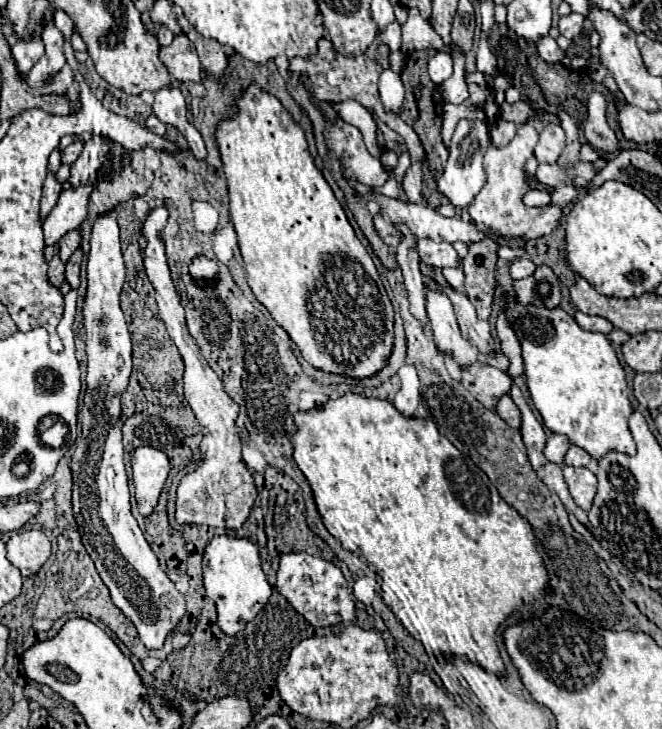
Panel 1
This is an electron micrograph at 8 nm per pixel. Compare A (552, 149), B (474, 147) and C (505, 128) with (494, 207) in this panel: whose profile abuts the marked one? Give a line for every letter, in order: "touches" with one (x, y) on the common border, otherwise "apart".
A: touches (536, 144)
B: touches (485, 175)
C: touches (509, 141)

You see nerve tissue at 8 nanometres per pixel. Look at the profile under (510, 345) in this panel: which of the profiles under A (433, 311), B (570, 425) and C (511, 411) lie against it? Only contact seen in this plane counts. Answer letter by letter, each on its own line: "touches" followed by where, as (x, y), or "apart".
A: touches (508, 359)
B: touches (518, 338)
C: apart

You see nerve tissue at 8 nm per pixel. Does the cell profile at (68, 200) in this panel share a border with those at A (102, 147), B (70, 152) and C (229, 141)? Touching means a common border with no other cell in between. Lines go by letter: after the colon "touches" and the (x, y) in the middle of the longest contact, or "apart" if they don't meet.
A: touches (79, 184)
B: apart
C: apart

